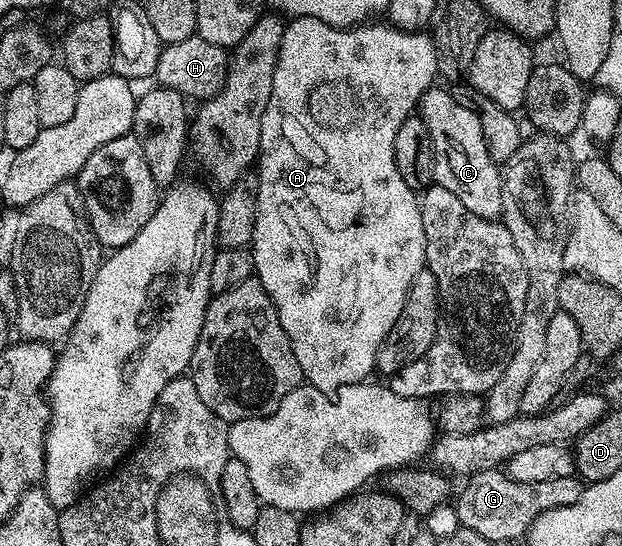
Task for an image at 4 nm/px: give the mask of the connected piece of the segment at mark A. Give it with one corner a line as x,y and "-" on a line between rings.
426,34
420,39
420,51
396,51
390,61
388,57
380,57
382,61
374,61
378,57
366,57
364,63
356,63
356,53
352,49
354,47
344,51
344,63
310,65
310,81
274,81
271,85
270,101
260,122
260,188
256,198
254,237
250,244
255,278
260,280
262,289
266,289
278,313
278,321
282,321
282,329
286,329
286,337
294,349
301,376
319,391
329,393
351,383
363,383
371,376
368,374
376,371
378,349
382,341
386,341
390,329
394,329
394,321
402,317
402,305
406,305
406,293
410,293
414,277
418,277
418,273
426,267
426,233
422,229
420,201
417,192
412,191
398,173
394,161
394,137
398,137
402,121
408,119
417,108
421,96
433,86
437,78
435,40

